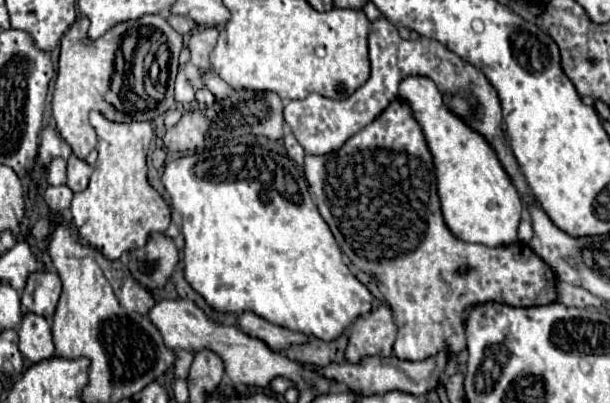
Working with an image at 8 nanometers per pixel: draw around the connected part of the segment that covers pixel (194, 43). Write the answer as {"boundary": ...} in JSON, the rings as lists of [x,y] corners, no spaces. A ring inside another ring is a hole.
{"boundary":[[[203,29],[203,31],[193,31],[191,39],[189,39],[189,51],[191,51],[191,63],[199,69],[199,71],[209,71],[211,63],[209,63],[209,53],[215,47],[217,41],[217,29]]]}

